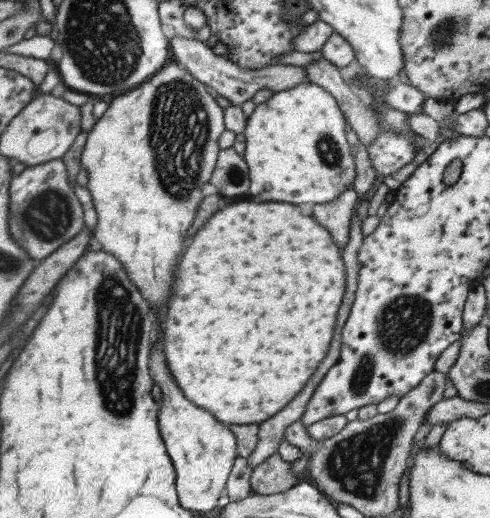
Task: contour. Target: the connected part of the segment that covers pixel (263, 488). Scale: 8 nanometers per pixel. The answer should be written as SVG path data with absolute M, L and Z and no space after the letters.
M278 453L270 455L268 459L256 465L249 475L251 492L260 495L284 493L301 480L303 480L301 474L290 472L290 463L283 461Z

